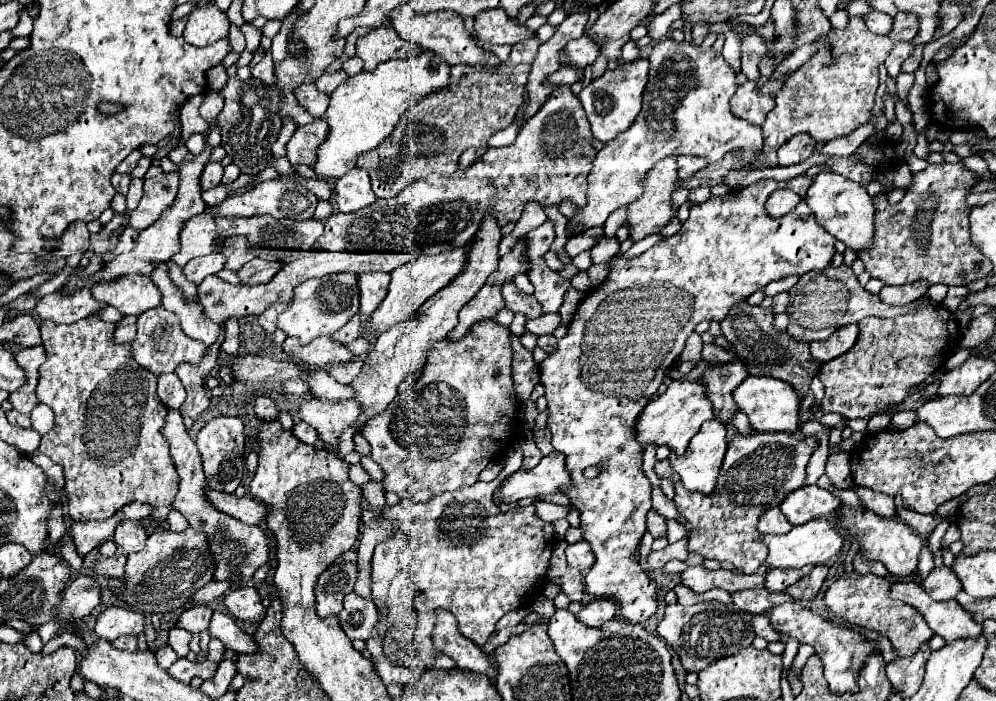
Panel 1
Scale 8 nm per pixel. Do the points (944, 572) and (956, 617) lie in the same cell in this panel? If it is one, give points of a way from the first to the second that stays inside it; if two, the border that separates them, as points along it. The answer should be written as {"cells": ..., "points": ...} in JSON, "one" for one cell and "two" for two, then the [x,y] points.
{"cells":"two","points":[[920,582],[921,587],[935,601],[955,600]]}

